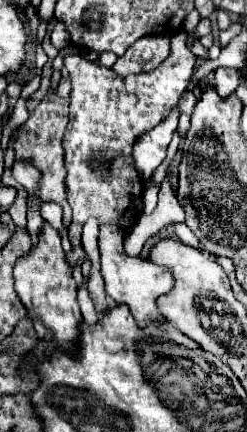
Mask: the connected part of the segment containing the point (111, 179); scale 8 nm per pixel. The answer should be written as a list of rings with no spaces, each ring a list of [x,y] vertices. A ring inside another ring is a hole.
[[[176,33],[172,37],[172,49],[166,61],[162,61],[154,71],[120,77],[112,69],[98,63],[86,61],[78,53],[64,55],[64,67],[70,73],[72,89],[70,93],[70,123],[64,137],[66,153],[66,187],[68,203],[72,207],[70,241],[74,253],[68,253],[68,263],[82,263],[84,251],[80,247],[82,225],[88,217],[96,217],[100,223],[114,223],[126,219],[128,229],[142,211],[142,183],[134,169],[132,145],[148,129],[156,127],[170,109],[178,103],[182,91],[188,87],[192,77],[196,55],[186,47],[186,33]]]

